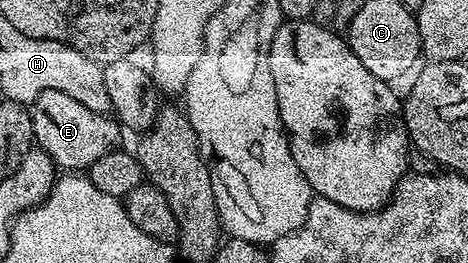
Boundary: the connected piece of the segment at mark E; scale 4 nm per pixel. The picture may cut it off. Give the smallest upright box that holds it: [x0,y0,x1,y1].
[30,91,121,173]

